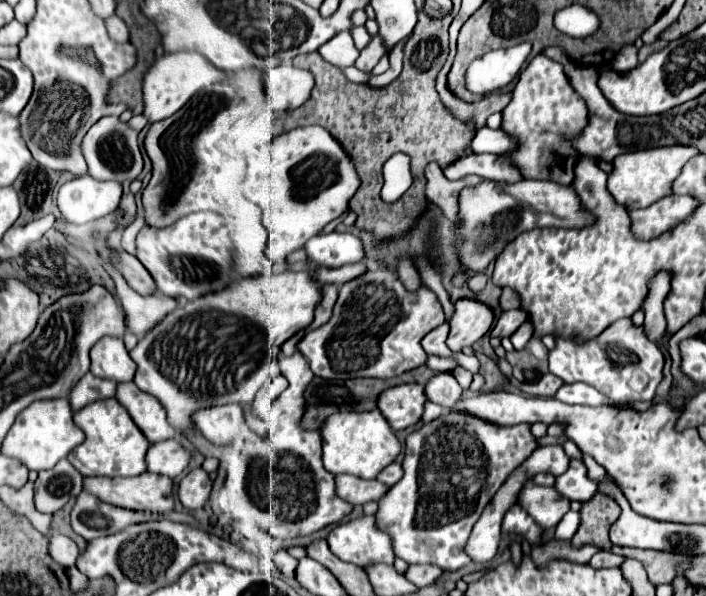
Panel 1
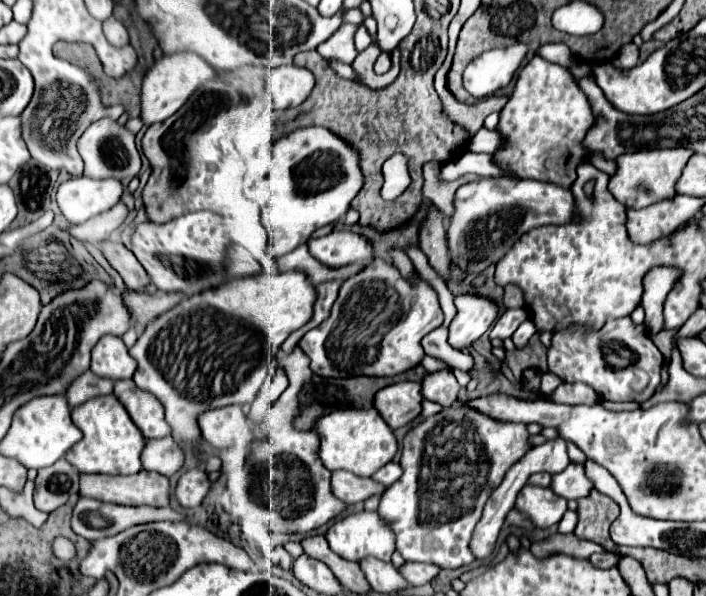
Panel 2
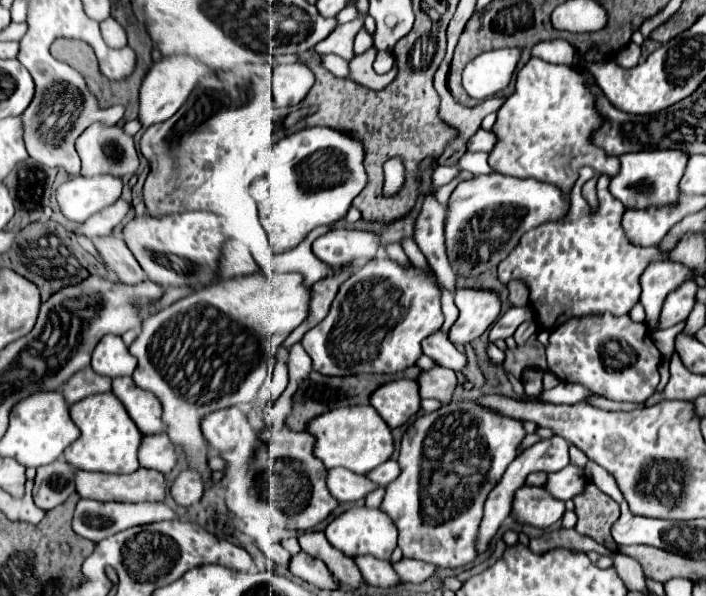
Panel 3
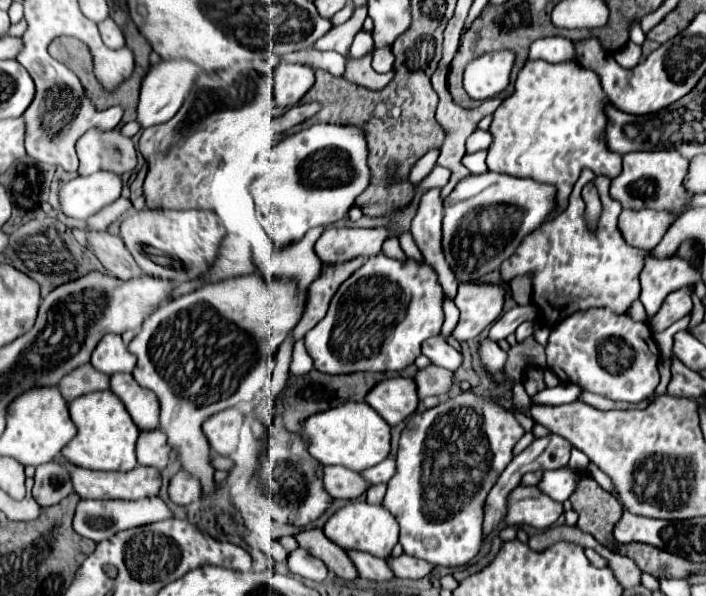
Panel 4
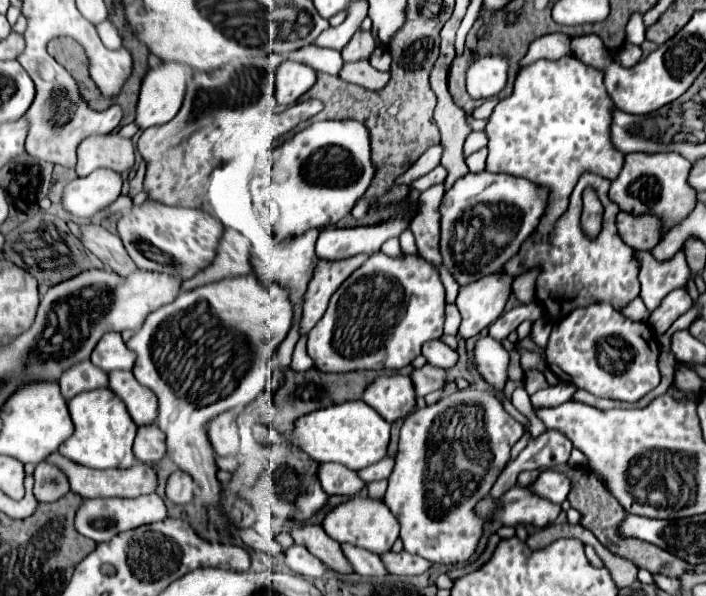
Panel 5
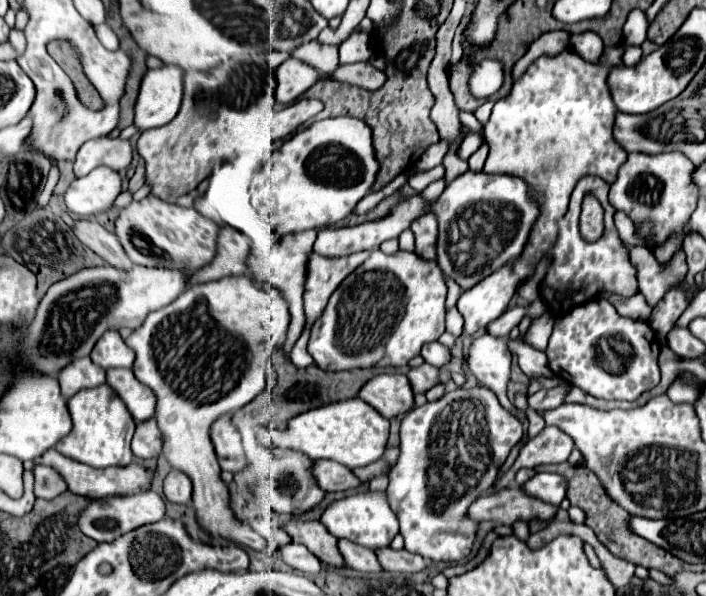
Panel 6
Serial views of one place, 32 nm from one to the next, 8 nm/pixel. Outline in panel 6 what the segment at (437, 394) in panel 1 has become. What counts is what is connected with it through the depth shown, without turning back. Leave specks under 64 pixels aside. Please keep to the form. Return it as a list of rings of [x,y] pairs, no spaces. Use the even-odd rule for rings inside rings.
[[[422,364],[420,368],[412,368],[408,372],[408,378],[416,394],[426,394],[428,390],[440,384],[440,370],[430,364]]]

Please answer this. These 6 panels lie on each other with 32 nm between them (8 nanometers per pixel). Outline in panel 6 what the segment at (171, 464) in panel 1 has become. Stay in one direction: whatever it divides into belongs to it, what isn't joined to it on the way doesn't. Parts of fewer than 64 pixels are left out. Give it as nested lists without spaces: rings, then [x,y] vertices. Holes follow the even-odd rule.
[[[156,420],[142,422],[136,426],[136,434],[132,440],[132,452],[136,458],[150,460],[160,458],[162,454],[162,432],[156,426]]]

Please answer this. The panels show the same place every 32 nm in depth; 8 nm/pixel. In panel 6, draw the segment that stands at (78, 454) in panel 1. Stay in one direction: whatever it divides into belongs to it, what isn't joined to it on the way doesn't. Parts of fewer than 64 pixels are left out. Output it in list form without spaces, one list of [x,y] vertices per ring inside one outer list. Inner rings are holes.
[[[98,386],[94,390],[82,390],[82,394],[74,394],[74,398],[68,402],[68,410],[74,428],[56,446],[60,454],[92,468],[128,466],[134,462],[130,442],[136,430],[136,422],[132,420],[126,404],[118,398],[118,394],[114,394],[114,390],[110,390],[110,386]]]

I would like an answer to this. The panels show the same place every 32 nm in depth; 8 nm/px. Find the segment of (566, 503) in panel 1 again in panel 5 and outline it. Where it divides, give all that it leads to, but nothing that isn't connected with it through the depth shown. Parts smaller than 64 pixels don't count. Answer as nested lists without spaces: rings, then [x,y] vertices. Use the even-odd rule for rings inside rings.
[[[514,486],[504,494],[502,508],[496,514],[496,520],[506,526],[532,524],[536,528],[546,528],[554,524],[560,512],[560,504],[554,504],[548,498],[534,494],[530,488]]]

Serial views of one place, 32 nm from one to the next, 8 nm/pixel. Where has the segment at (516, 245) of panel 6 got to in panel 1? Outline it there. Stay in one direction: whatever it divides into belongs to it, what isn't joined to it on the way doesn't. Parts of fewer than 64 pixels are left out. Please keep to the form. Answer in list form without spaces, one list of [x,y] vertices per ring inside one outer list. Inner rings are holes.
[[[524,180],[520,184],[498,184],[498,182],[482,182],[476,188],[464,188],[460,192],[460,218],[462,224],[458,226],[458,234],[464,236],[464,242],[458,240],[456,252],[460,256],[462,268],[470,272],[482,272],[506,246],[506,242],[512,242],[518,234],[532,230],[532,228],[588,228],[594,226],[594,214],[586,210],[580,196],[576,194],[574,186],[562,186],[552,180]]]

